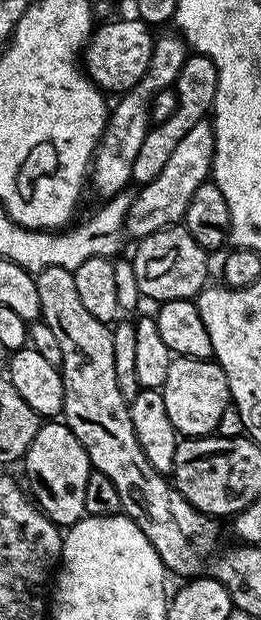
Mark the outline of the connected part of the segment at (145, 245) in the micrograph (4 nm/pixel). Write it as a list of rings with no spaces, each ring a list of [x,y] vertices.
[[[184,226],[159,230],[146,236],[136,247],[131,253],[135,282],[139,282],[139,290],[146,301],[193,300],[206,287],[210,257],[199,246],[199,242],[187,234]]]

